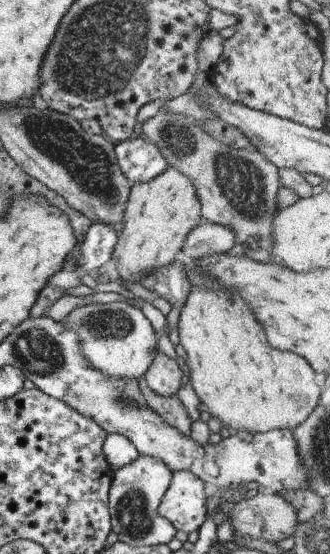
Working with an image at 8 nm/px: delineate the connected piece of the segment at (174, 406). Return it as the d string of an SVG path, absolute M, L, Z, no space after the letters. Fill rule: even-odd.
M140 376L140 378L137 379L137 384L140 394L144 396L146 406L148 406L152 412L156 412L156 414L162 418L163 422L166 422L166 424L172 426L172 428L176 428L180 434L189 434L191 426L190 417L176 395L160 396L160 394L152 392L152 390L146 386L144 376Z

